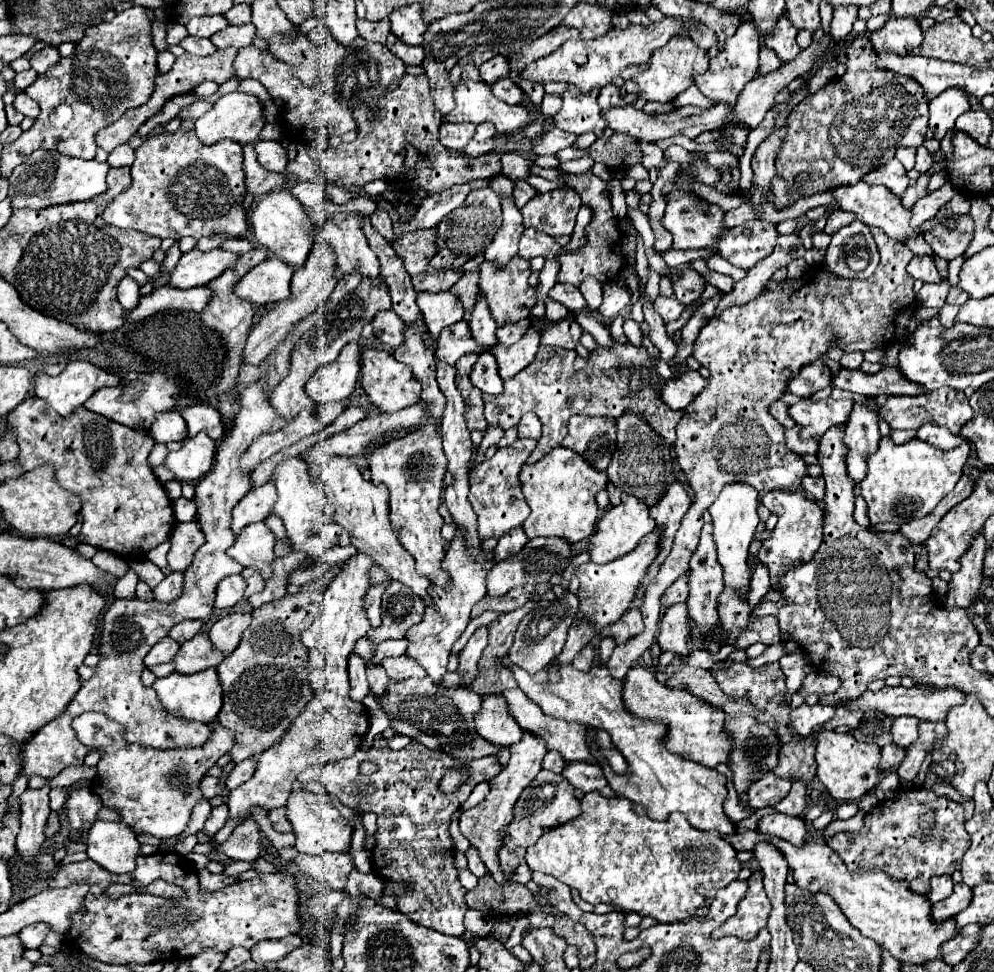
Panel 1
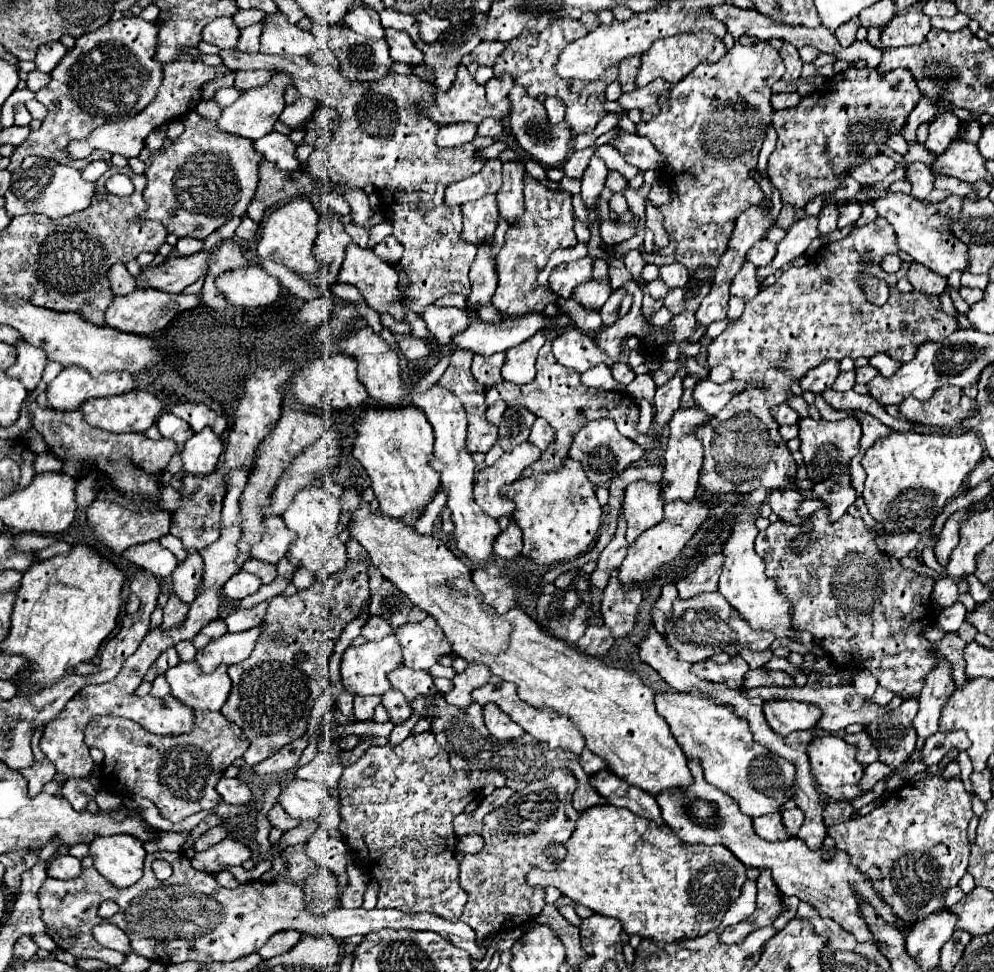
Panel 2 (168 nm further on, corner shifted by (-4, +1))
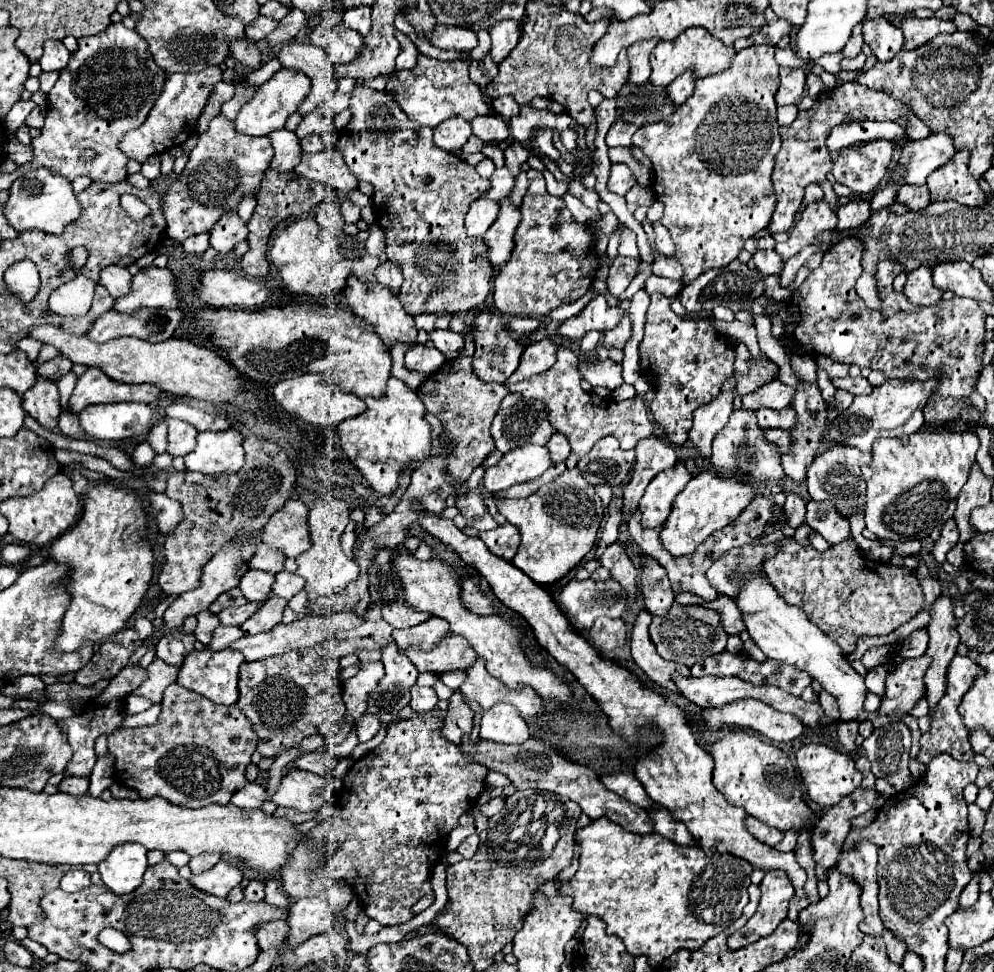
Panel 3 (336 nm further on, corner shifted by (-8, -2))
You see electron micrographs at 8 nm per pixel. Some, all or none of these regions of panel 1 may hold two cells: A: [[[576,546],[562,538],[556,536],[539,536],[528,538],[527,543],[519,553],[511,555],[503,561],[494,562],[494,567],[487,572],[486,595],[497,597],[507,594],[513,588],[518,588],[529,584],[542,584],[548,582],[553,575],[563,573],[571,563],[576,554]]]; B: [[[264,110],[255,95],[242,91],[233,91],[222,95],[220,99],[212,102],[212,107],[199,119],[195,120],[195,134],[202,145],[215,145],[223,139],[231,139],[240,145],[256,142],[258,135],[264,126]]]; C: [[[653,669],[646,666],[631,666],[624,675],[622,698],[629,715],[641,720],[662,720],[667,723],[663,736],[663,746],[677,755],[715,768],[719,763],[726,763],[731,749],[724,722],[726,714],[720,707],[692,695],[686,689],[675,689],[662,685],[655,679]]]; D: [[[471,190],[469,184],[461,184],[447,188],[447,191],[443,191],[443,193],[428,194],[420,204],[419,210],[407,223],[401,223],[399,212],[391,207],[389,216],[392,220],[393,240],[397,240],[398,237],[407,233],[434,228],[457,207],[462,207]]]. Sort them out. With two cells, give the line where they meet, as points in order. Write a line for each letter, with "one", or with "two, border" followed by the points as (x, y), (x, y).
A: one
B: one
C: one
D: one

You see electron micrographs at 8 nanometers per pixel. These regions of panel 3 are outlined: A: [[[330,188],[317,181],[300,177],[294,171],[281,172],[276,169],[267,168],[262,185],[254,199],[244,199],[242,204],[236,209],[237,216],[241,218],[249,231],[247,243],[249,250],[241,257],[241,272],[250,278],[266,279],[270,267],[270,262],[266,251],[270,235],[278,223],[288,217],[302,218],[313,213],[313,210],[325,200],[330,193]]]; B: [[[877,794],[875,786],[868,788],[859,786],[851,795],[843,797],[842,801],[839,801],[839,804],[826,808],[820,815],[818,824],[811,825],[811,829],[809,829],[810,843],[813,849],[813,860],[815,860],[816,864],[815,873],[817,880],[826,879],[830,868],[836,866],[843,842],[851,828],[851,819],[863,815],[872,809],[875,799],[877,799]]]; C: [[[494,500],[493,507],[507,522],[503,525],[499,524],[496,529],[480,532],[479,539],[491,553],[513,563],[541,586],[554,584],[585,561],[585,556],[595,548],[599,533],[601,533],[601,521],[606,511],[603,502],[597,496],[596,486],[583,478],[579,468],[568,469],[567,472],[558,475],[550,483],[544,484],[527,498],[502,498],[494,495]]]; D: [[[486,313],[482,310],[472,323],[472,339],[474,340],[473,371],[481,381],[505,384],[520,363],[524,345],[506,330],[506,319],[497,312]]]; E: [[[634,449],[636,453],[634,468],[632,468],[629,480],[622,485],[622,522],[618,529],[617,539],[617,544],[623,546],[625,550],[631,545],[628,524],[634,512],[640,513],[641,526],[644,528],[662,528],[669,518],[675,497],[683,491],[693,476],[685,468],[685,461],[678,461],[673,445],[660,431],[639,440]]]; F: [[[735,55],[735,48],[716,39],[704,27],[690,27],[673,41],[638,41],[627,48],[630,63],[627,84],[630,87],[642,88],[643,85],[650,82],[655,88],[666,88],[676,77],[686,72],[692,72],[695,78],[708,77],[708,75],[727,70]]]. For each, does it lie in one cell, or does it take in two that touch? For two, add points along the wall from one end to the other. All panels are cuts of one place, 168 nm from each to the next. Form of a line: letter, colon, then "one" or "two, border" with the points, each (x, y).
A: two, border (254, 198), (255, 206), (250, 218), (245, 223)
B: one
C: two, border (507, 522), (511, 522), (520, 532), (518, 548), (511, 561)
D: one
E: two, border (678, 462), (670, 468), (661, 470), (646, 485), (637, 503), (637, 510)
F: two, border (660, 41), (649, 55), (651, 70), (648, 77), (649, 81)

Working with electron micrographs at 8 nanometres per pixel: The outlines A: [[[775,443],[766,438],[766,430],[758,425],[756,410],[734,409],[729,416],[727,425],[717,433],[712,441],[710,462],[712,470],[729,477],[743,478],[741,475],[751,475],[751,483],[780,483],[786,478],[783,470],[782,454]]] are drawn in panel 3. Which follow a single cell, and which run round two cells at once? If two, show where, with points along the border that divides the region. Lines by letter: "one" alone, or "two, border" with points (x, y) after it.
A: one

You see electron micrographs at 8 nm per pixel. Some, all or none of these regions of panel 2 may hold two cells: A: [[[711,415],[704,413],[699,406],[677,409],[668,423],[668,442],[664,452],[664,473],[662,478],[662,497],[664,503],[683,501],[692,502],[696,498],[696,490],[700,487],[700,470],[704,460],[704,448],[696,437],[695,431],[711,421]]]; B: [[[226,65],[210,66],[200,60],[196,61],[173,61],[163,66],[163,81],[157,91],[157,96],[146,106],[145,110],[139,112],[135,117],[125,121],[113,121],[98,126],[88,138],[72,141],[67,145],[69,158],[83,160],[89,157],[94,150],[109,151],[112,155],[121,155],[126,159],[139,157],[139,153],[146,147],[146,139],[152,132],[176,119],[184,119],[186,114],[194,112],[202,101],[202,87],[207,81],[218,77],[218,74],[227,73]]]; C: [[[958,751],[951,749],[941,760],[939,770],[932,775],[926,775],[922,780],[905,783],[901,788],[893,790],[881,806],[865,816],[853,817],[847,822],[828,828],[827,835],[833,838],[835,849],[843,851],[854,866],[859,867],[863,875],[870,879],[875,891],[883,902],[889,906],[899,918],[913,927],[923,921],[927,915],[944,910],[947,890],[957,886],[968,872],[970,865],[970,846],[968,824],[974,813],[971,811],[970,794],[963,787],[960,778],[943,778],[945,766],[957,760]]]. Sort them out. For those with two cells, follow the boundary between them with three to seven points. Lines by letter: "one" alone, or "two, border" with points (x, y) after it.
A: one
B: one
C: one

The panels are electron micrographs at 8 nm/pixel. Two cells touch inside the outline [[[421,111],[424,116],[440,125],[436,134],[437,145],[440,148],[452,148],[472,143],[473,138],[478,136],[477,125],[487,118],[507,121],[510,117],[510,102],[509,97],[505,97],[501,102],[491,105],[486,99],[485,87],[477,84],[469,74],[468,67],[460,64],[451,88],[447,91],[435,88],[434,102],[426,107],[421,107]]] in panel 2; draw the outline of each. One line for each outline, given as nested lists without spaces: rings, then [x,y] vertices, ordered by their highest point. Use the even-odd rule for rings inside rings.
[[[460,64],[455,80],[447,91],[434,89],[434,102],[426,107],[421,107],[424,116],[431,118],[440,126],[451,125],[460,122],[472,122],[473,124],[481,124],[487,118],[507,121],[510,117],[510,102],[509,97],[501,100],[496,104],[491,105],[486,99],[485,87],[477,84],[471,74],[469,74],[468,67]]]
[[[460,122],[440,126],[436,134],[436,143],[440,148],[452,148],[472,143],[477,135],[477,125],[472,122]]]

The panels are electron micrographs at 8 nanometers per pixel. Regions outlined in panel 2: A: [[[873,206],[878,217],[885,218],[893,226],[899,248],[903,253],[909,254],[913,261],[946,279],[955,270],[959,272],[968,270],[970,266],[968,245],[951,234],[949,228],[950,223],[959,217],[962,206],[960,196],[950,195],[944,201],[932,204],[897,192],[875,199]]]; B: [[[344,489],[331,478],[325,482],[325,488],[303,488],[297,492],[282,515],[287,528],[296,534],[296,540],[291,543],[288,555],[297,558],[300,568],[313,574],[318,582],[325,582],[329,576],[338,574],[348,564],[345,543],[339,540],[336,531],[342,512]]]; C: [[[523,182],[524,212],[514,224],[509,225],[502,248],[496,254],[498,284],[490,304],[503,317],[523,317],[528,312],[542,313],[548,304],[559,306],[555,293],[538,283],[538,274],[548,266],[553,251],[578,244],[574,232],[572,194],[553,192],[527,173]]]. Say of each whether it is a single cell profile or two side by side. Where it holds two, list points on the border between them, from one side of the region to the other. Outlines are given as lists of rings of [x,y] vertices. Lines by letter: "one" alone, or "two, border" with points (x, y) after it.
A: one
B: one
C: one

